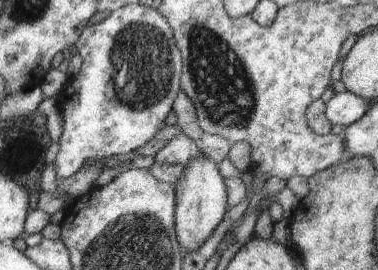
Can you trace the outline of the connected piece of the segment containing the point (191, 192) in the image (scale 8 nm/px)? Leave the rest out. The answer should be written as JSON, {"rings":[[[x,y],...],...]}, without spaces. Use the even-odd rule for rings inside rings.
{"rings":[[[180,133],[168,143],[156,156],[155,161],[163,165],[183,164],[187,169],[175,184],[177,206],[175,208],[175,229],[179,243],[185,254],[196,252],[212,236],[212,232],[224,220],[224,214],[230,209],[226,179],[220,174],[218,164],[204,156],[198,143],[186,133]]]}

